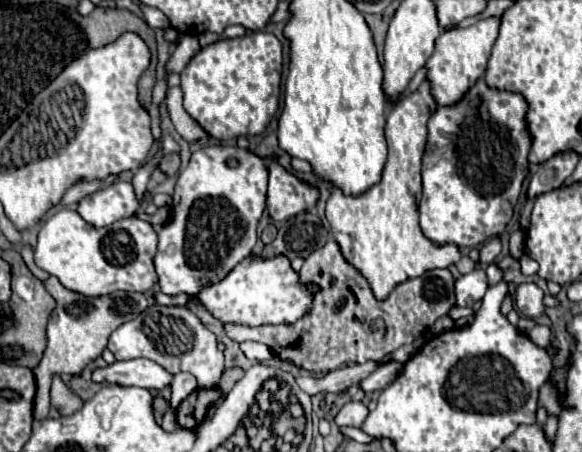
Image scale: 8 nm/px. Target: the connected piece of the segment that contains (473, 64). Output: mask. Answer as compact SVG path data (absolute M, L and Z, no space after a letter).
M490 16L478 20L476 24L460 30L442 32L436 40L436 48L432 58L428 60L428 78L432 82L432 96L440 106L454 106L464 98L464 94L482 78L488 70L488 58L492 54L492 46L498 38L500 18Z

